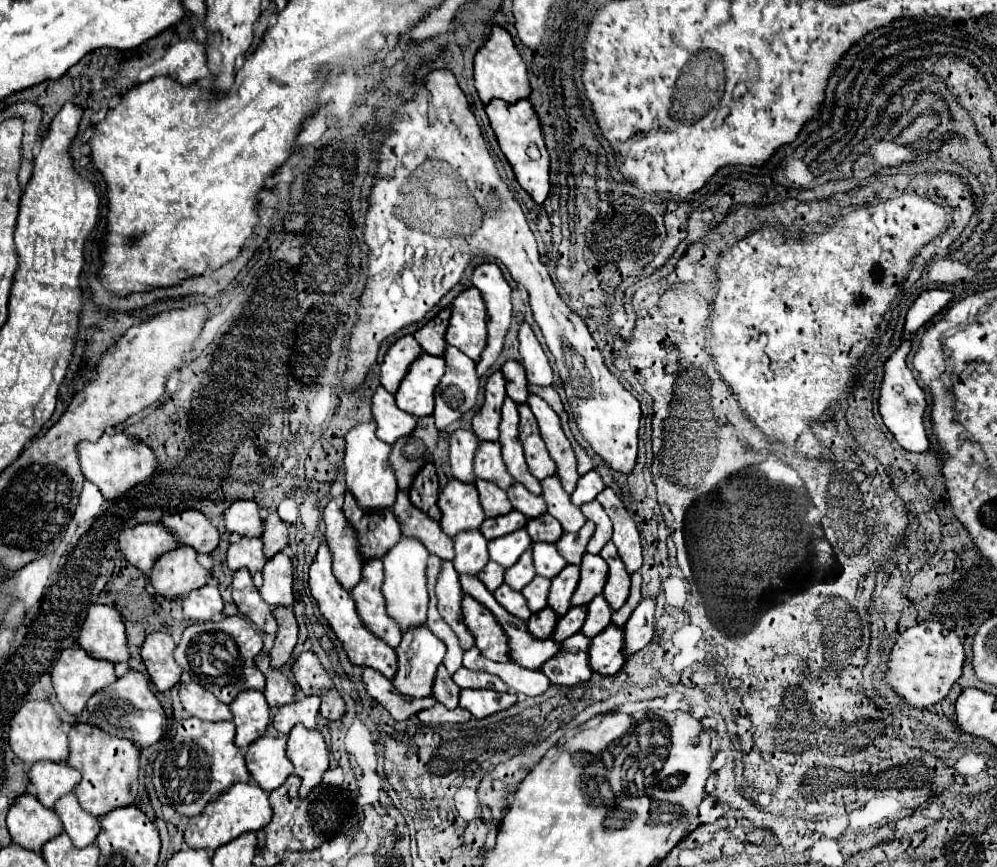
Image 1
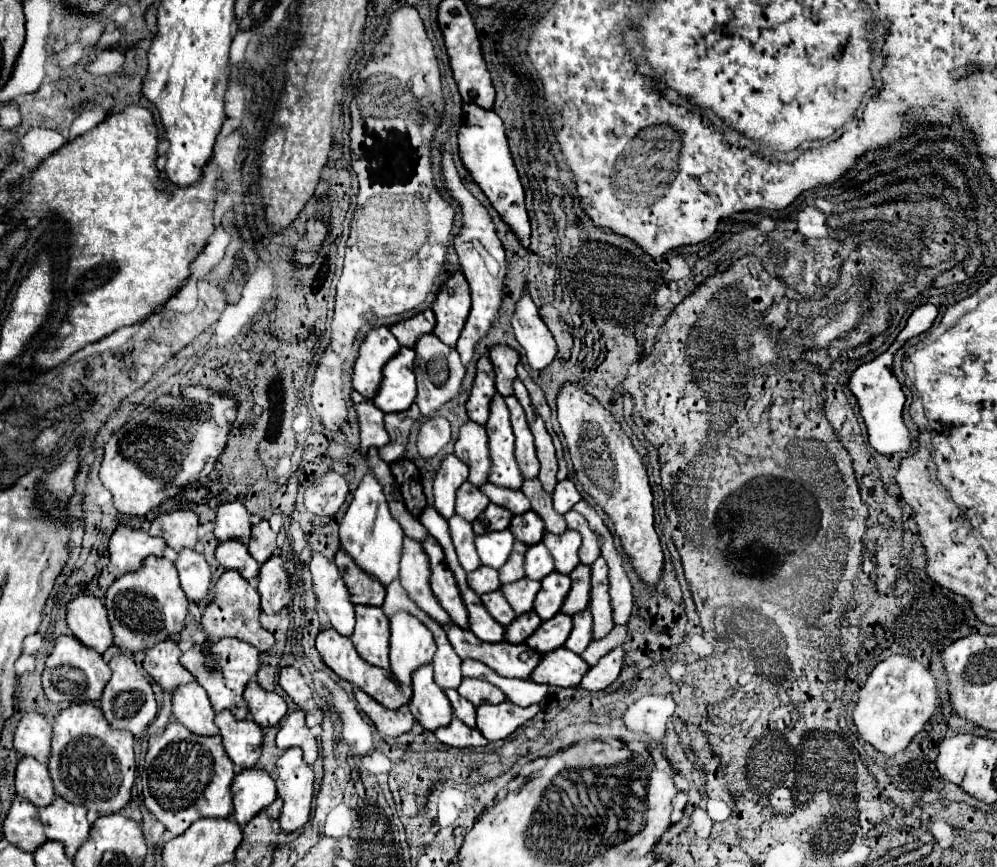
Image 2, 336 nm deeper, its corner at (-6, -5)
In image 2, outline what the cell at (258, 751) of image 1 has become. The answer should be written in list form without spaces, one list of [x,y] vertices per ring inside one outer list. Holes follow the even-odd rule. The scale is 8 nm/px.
[[[245,768],[239,770],[231,784],[235,820],[237,824],[247,824],[255,814],[267,808],[277,798],[275,778],[267,770]]]

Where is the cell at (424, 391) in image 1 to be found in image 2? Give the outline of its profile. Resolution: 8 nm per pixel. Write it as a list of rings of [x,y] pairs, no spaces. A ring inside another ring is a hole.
[[[401,348],[393,360],[383,368],[383,384],[373,398],[383,412],[405,412],[415,402],[417,380],[413,372],[415,350]]]

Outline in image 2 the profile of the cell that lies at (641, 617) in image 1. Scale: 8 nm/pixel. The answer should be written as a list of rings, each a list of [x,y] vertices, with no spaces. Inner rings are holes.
[[[623,646],[613,648],[595,666],[591,666],[587,676],[579,684],[579,688],[585,688],[585,690],[603,690],[603,688],[607,688],[611,682],[617,680],[619,672],[623,668],[623,656],[625,656]]]

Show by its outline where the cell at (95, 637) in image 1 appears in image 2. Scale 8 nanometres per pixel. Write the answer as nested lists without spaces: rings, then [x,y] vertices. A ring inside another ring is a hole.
[[[79,596],[67,604],[67,626],[77,640],[99,654],[113,646],[107,608],[95,596]]]

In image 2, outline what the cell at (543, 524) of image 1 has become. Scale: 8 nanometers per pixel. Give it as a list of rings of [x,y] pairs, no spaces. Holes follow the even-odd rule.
[[[531,510],[525,514],[513,516],[509,530],[523,544],[537,544],[543,540],[543,534],[545,534],[543,520],[539,520],[539,516],[535,516],[535,512]]]

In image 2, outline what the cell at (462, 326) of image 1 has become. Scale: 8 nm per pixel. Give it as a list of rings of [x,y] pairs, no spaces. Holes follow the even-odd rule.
[[[455,272],[447,280],[447,284],[441,288],[441,292],[433,304],[433,312],[437,318],[437,326],[435,326],[433,334],[447,346],[455,348],[455,344],[461,336],[463,324],[467,322],[469,310],[471,310],[469,284],[461,272]]]

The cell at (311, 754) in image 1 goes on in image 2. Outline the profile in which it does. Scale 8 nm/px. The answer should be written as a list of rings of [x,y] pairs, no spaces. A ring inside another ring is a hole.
[[[299,748],[285,750],[277,760],[277,794],[283,798],[281,828],[297,830],[309,820],[315,772],[303,760]]]

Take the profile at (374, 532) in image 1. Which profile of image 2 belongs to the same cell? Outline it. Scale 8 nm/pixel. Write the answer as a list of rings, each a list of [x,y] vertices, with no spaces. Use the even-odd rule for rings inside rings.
[[[339,548],[335,556],[335,564],[339,572],[343,574],[343,580],[351,592],[351,602],[353,604],[371,604],[371,606],[381,606],[385,600],[385,586],[379,584],[371,574],[363,572],[351,556]]]

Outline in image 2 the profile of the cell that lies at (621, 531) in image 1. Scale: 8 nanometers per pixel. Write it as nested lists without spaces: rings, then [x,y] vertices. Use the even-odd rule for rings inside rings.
[[[581,500],[573,506],[573,510],[583,514],[587,518],[591,530],[599,536],[601,556],[607,560],[607,566],[609,566],[609,582],[611,582],[609,592],[611,592],[611,604],[613,604],[613,620],[615,620],[615,624],[627,624],[627,620],[631,616],[631,608],[633,608],[633,586],[631,586],[631,580],[627,578],[623,560],[613,544],[613,534],[609,532],[607,524],[593,510],[593,506],[589,502]]]

